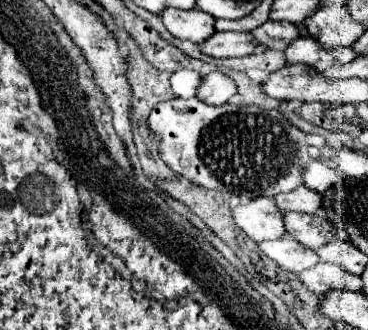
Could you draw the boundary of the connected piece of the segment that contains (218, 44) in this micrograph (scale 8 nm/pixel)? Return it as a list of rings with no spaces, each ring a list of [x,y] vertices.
[[[215,33],[207,41],[199,45],[203,55],[223,59],[223,57],[243,57],[257,51],[257,43],[253,43],[251,33]]]

